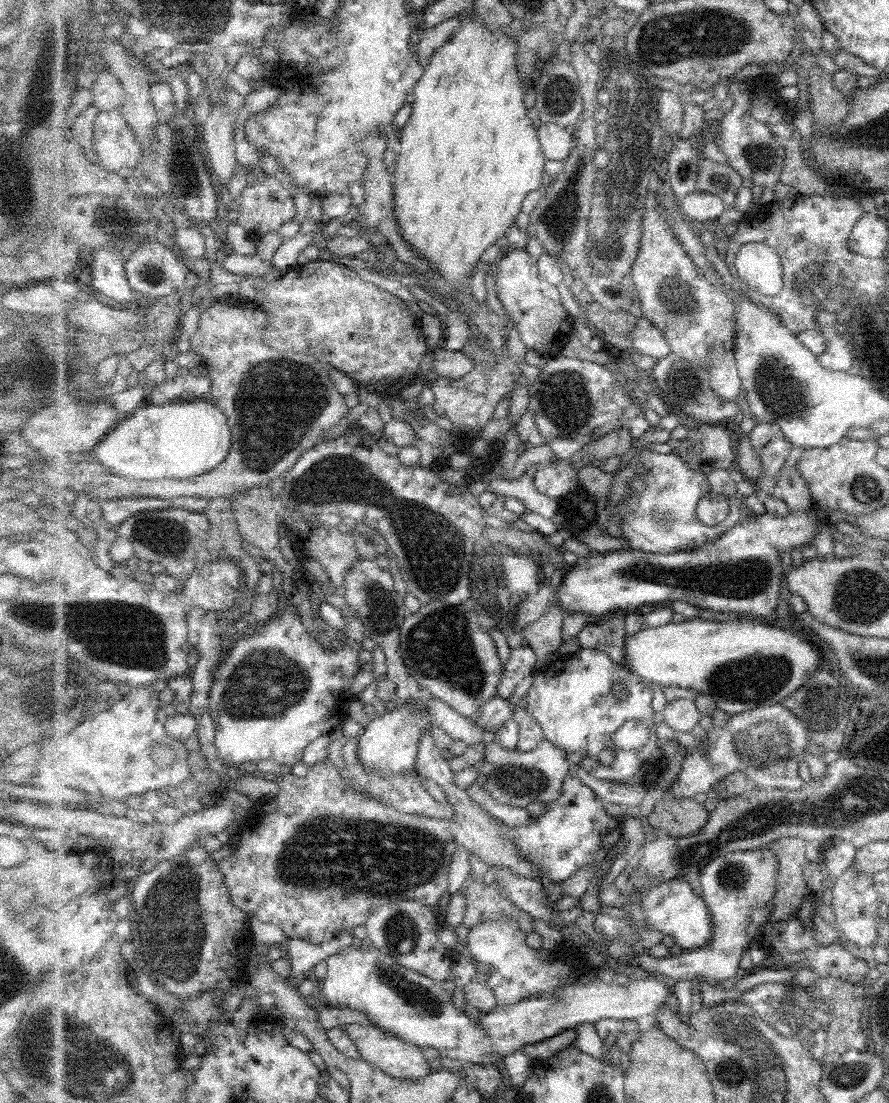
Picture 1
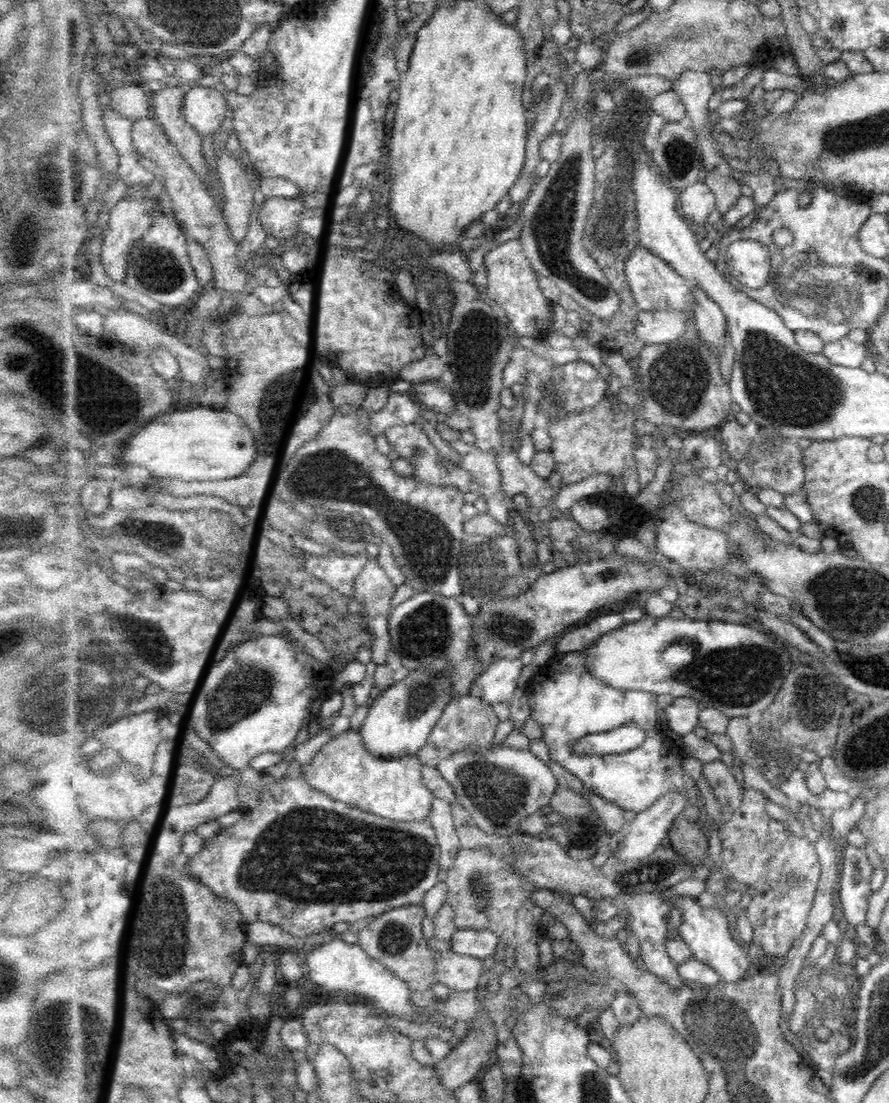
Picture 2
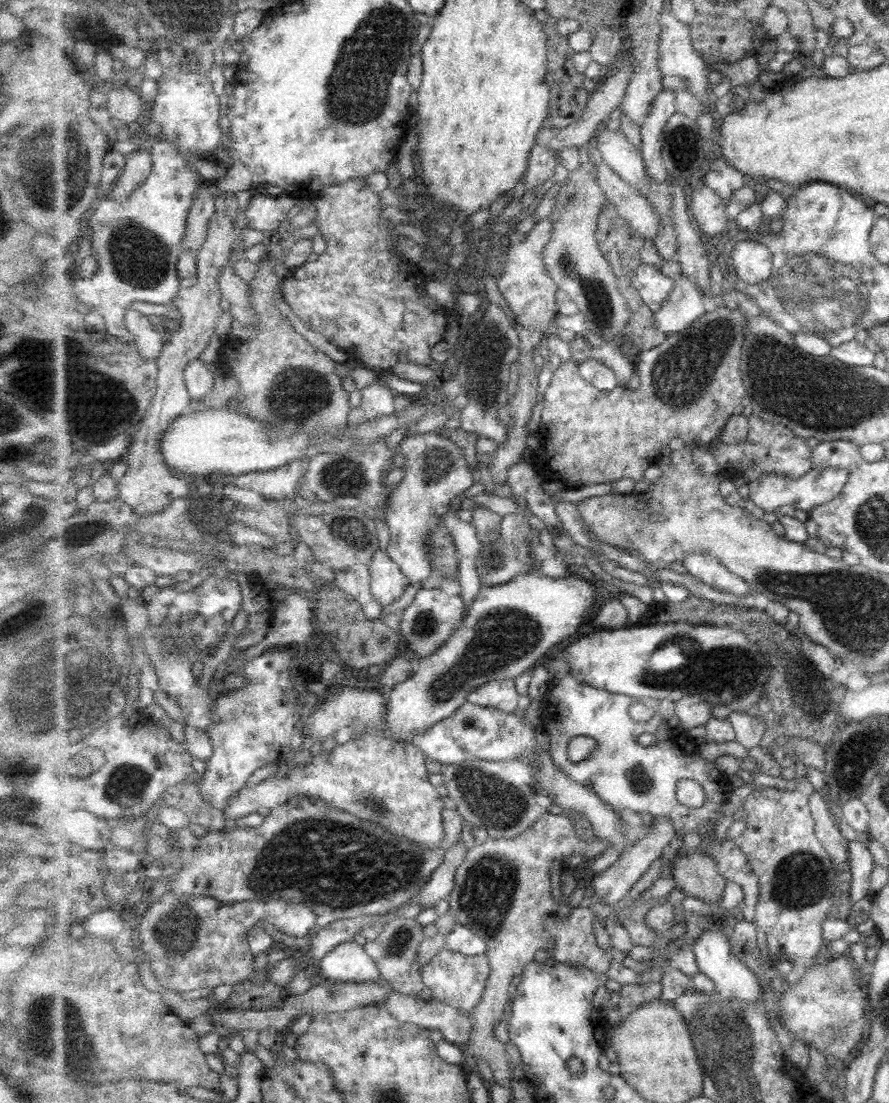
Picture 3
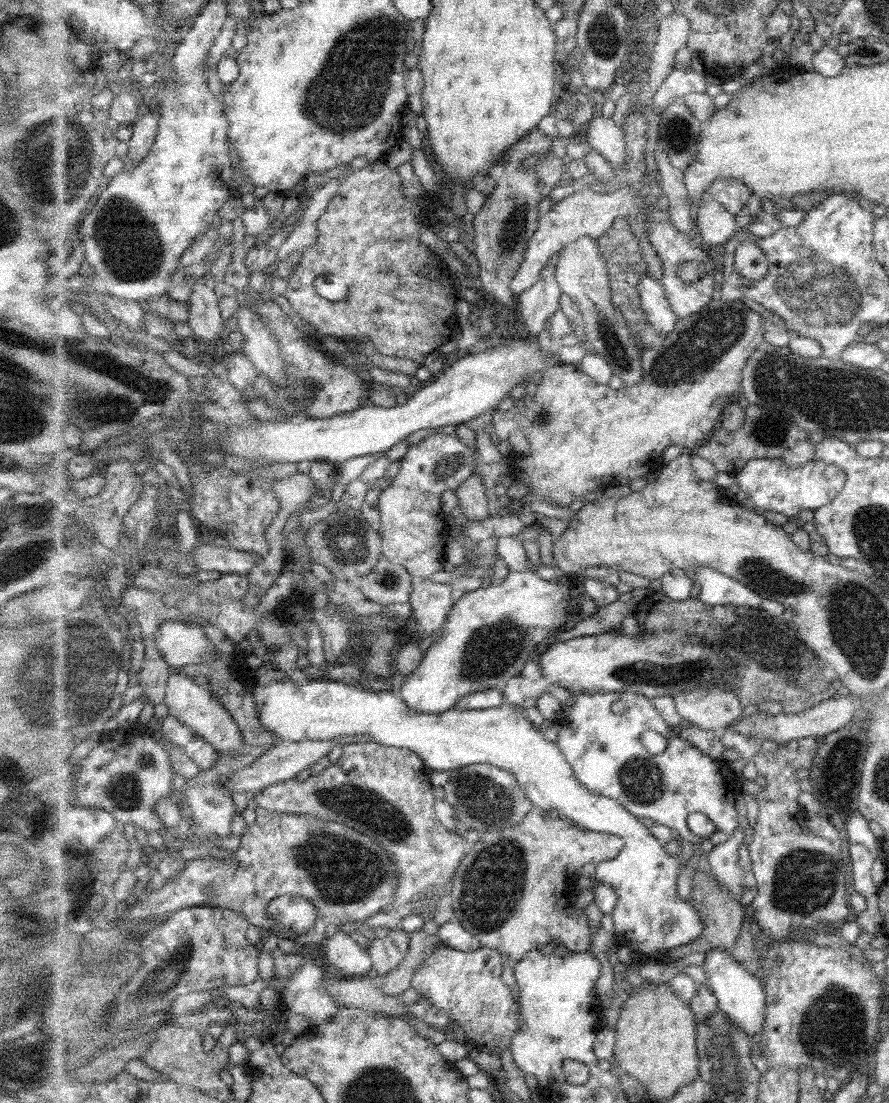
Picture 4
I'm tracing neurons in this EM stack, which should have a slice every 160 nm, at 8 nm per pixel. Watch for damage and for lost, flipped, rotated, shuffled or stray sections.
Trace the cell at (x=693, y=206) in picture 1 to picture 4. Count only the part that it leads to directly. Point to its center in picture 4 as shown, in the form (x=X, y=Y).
(x=717, y=226)

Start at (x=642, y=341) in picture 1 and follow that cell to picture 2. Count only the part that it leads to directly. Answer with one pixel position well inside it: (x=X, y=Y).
(x=656, y=328)

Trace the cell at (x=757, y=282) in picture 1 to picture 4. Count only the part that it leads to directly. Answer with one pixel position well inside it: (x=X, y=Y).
(x=751, y=263)

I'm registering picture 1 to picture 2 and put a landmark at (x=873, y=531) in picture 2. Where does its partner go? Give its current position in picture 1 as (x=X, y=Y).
(x=876, y=532)

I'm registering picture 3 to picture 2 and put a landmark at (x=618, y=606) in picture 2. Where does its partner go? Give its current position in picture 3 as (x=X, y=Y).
(x=624, y=608)

